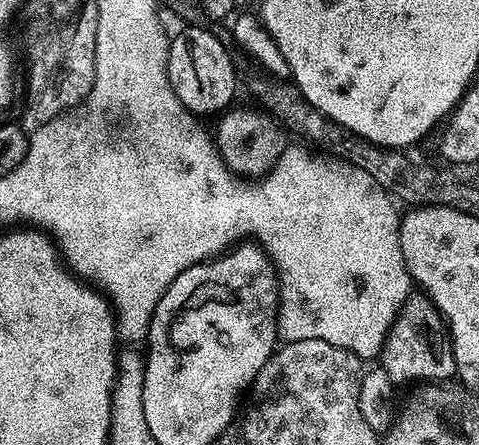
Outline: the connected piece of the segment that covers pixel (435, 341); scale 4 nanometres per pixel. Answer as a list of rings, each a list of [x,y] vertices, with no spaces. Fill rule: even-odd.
[[[411,296],[408,299],[389,331],[379,362],[395,384],[440,383],[445,378],[452,379],[456,375],[453,343],[449,341],[445,319],[430,298]]]

